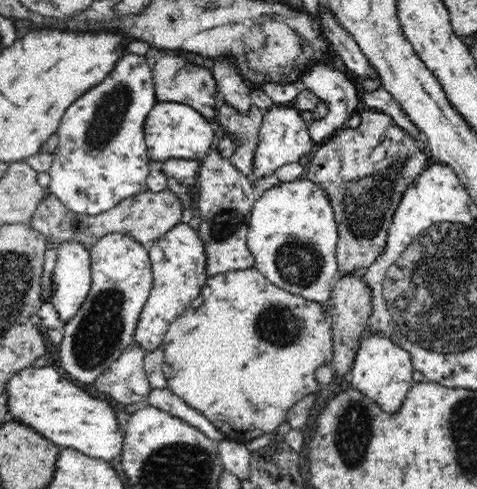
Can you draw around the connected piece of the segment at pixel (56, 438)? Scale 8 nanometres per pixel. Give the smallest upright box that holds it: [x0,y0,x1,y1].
[8,367,124,461]

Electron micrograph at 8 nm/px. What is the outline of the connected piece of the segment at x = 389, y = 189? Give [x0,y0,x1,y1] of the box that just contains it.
[303,109,430,276]

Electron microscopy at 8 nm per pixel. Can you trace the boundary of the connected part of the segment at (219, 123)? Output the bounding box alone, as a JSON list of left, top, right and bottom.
[213,95,264,177]

